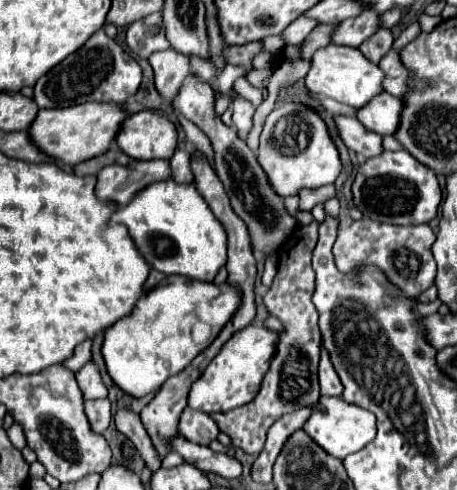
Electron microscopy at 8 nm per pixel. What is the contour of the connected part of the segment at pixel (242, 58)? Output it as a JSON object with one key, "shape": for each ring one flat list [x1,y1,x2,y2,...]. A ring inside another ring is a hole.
{"shape":[[249,42,243,46,229,46,229,52,225,52,225,56,229,56,229,64,245,66,247,72,251,72,251,60,261,50,263,50,261,42]]}

